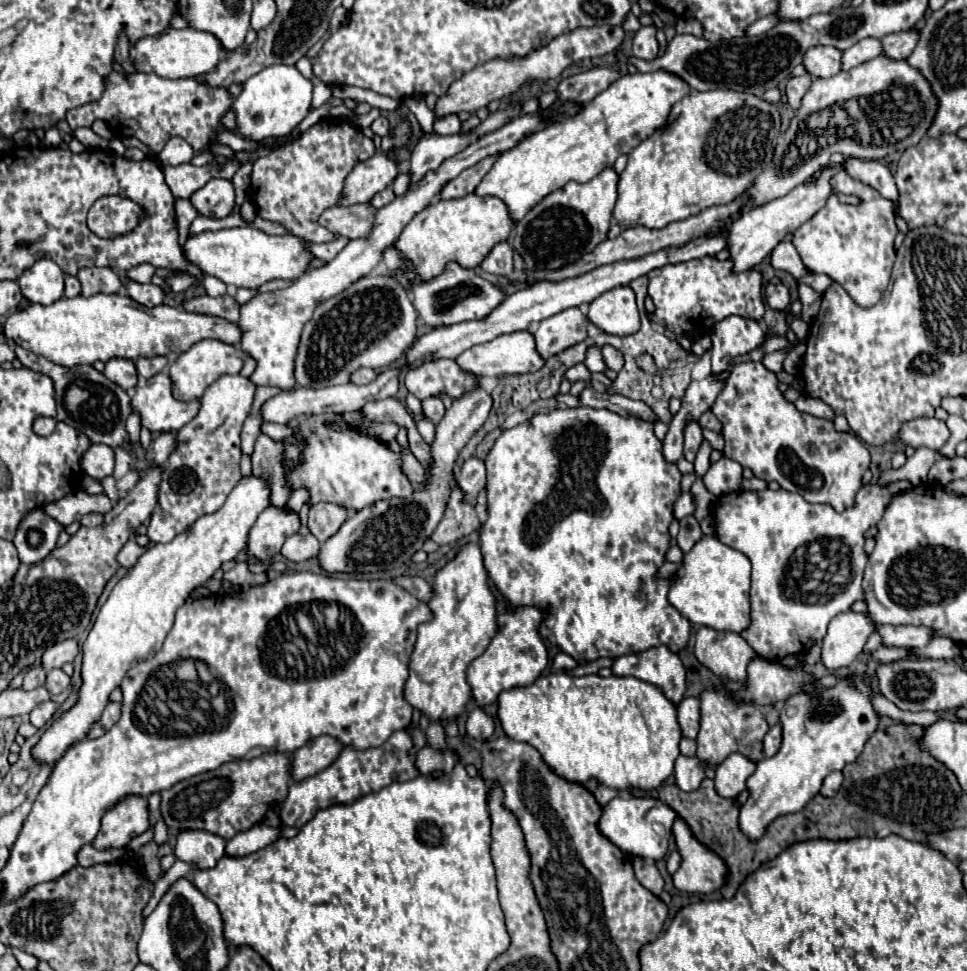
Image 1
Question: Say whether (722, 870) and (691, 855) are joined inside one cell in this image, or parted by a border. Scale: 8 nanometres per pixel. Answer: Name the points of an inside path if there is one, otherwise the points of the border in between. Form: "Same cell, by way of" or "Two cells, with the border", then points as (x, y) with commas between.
Same cell, by way of (707, 858)

